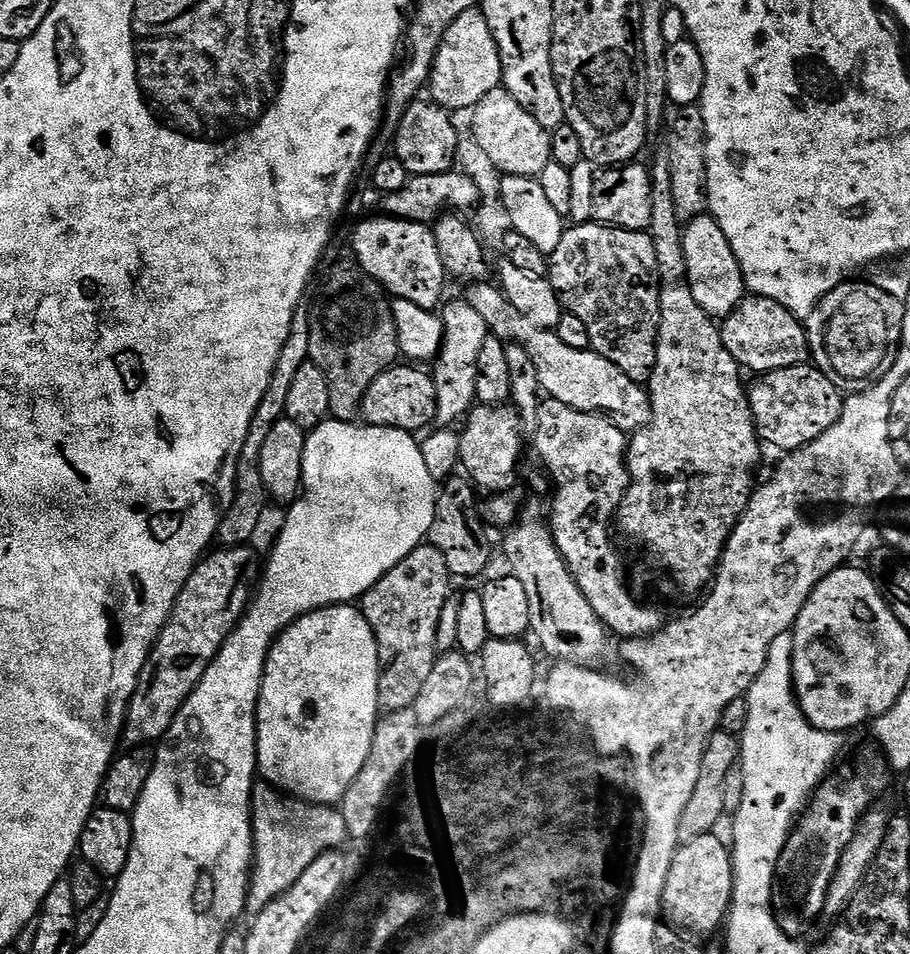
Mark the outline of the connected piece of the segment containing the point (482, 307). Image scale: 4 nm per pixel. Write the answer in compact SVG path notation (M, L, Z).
M472 282L467 285L467 288L468 304L474 306L475 312L482 317L482 322L486 322L489 333L503 340L507 345L521 344L526 354L530 354L530 362L534 362L534 370L538 370L538 382L545 397L562 402L574 410L582 410L586 414L606 418L625 434L635 434L640 428L648 425L648 420L652 416L652 403L648 397L648 389L641 381L622 374L622 370L618 370L614 362L602 358L597 352L574 350L574 346L566 346L566 342L562 342L562 338L558 338L553 329L534 326L530 318L525 318L516 307L510 306L510 302L495 283Z

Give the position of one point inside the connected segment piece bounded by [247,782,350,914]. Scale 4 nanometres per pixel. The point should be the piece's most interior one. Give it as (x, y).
(287, 834)

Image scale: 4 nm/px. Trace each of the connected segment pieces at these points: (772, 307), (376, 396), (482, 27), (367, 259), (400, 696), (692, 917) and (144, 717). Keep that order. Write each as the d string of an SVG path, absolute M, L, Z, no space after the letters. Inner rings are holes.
M745 295L742 303L723 317L719 330L726 350L730 350L741 369L763 374L809 363L808 329L801 317L790 314L786 306L778 306L778 302L765 296Z
M390 367L378 374L374 382L370 382L370 390L366 390L362 398L360 416L365 425L373 428L400 428L404 432L420 434L433 427L438 410L438 394L431 375L420 369L423 367L400 367Z
M480 8L466 10L466 14L446 30L438 46L438 54L432 63L431 99L449 112L459 114L463 108L475 108L486 94L490 94L490 90L501 87L503 78L498 46L483 11Z
M377 214L373 220L363 220L352 232L355 263L360 265L366 275L379 282L389 297L414 302L414 306L439 309L445 299L446 273L431 227L383 214Z
M423 543L398 566L390 569L362 597L362 611L370 630L376 635L378 654L383 667L378 682L378 698L385 713L412 708L426 683L437 658L436 631L442 606L447 602L450 573L446 558L438 554L433 544Z
M713 834L694 838L681 844L674 854L674 866L670 866L670 875L666 877L662 912L672 919L671 927L681 933L700 937L714 931L725 923L732 906L732 853L729 845L718 837Z
M251 546L221 547L219 551L205 555L190 574L190 578L178 594L170 618L165 622L163 630L160 631L160 637L150 650L146 666L142 666L140 681L128 707L128 716L124 719L122 740L128 748L152 746L164 739L178 714L178 710L192 695L192 691L199 684L200 679L204 677L206 670L214 662L214 658L220 653L220 647L240 623L244 613L248 611L254 589L262 575L261 557Z

